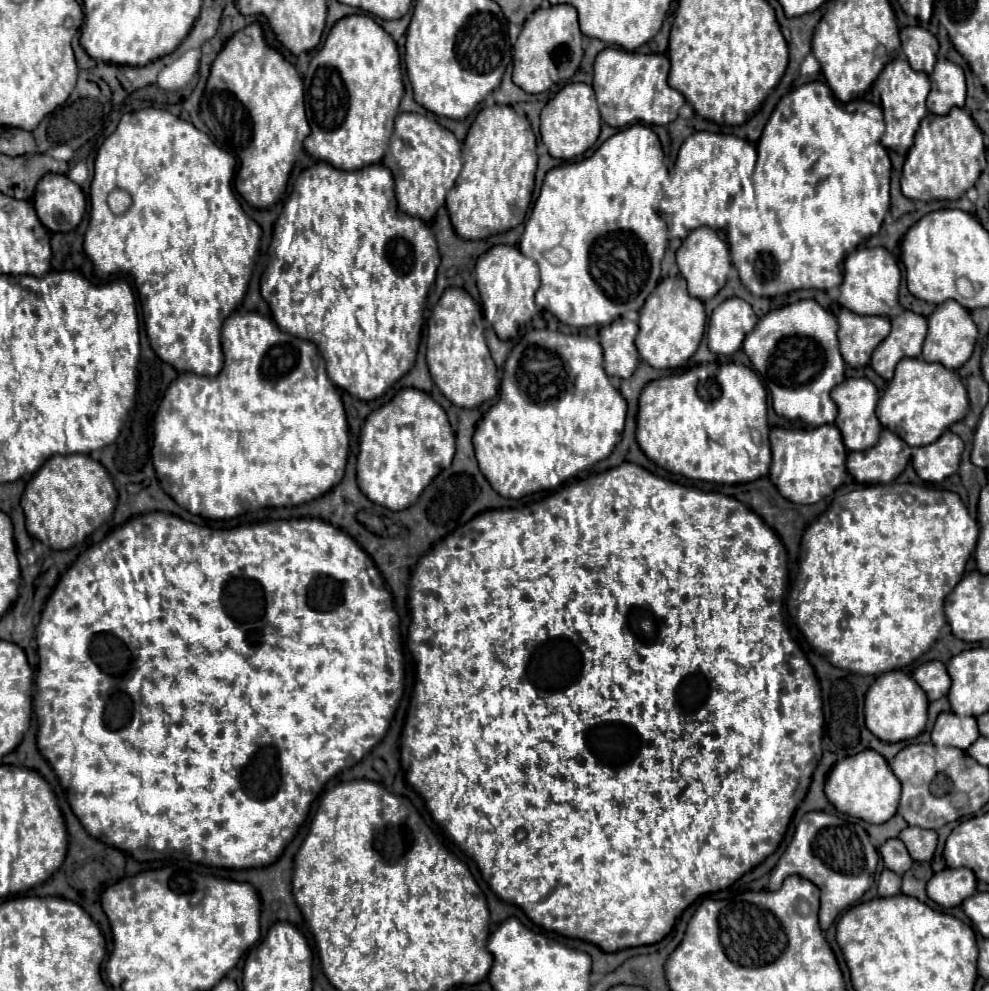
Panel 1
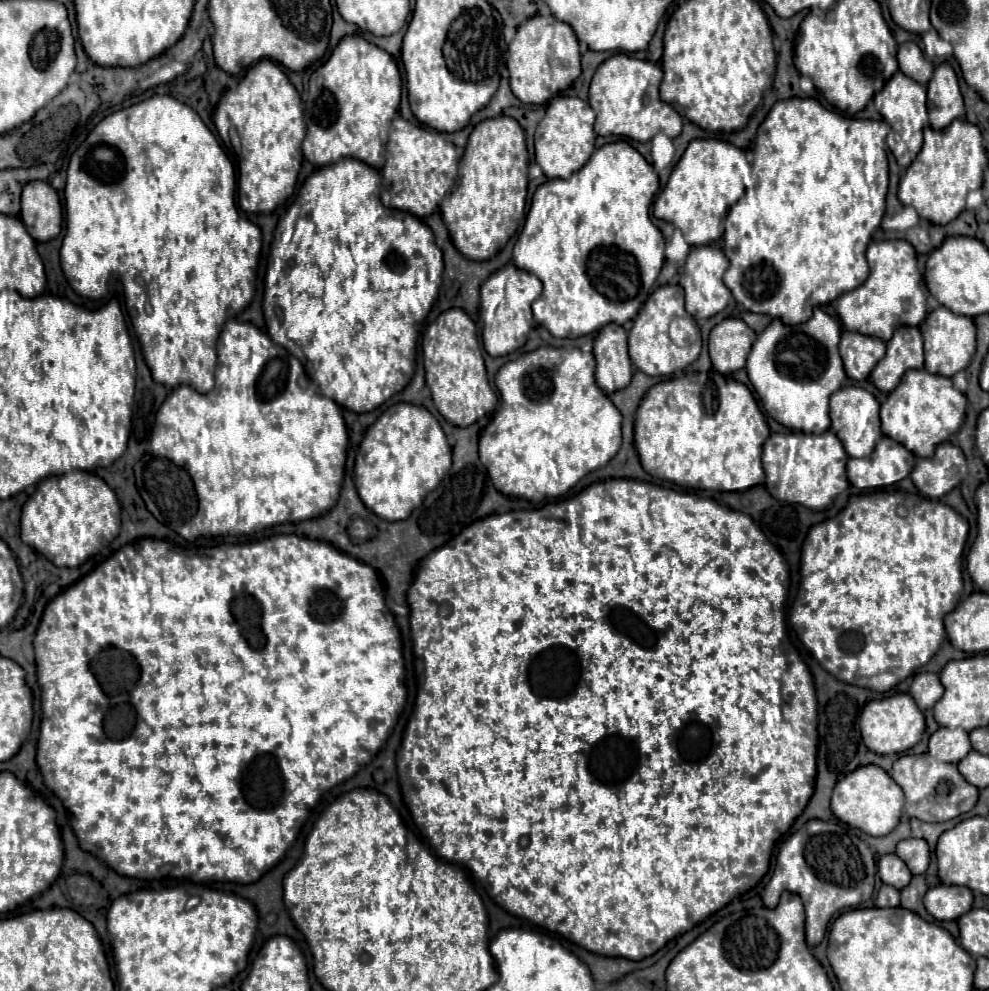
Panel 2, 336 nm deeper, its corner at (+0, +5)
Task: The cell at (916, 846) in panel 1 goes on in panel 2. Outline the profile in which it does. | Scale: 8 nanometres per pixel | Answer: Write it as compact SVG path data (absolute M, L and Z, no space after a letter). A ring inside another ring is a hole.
M903 839L897 843L895 855L905 861L913 875L921 875L927 871L929 865L929 847L925 839Z

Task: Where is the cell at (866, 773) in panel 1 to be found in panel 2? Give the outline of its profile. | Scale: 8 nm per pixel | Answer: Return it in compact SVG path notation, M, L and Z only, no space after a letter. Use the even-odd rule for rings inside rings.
M875 765L869 767L857 767L857 771L849 773L845 779L837 783L833 789L833 799L831 799L831 809L835 817L867 835L873 837L883 837L891 833L903 813L903 791L893 783L893 779Z

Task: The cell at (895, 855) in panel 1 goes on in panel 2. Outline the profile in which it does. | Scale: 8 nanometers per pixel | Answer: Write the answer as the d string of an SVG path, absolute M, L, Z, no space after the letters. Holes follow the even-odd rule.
M895 853L883 855L879 859L879 869L877 871L879 871L879 877L885 885L891 885L891 887L897 887L897 889L907 887L911 877L913 877L911 871L907 869L907 865Z

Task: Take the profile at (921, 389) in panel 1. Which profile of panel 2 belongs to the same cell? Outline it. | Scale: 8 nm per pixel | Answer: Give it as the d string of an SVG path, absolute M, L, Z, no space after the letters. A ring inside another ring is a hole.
M909 369L895 391L881 405L881 429L903 447L909 447L917 457L929 457L939 443L955 435L965 419L967 399L957 391L951 379L929 375L925 369Z

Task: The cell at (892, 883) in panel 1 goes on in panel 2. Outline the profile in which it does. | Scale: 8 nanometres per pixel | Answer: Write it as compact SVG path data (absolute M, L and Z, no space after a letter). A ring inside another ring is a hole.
M883 885L877 895L877 907L899 907L899 891L895 887Z

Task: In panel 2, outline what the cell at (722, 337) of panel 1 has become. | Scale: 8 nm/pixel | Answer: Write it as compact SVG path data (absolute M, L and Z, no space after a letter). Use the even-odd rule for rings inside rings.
M725 319L713 327L709 337L709 355L713 369L721 375L731 375L745 367L755 333L739 319Z

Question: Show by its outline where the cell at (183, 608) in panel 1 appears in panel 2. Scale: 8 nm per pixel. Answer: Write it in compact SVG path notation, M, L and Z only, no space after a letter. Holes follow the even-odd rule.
M275 535L257 543L217 545L193 553L185 553L185 549L161 539L137 539L121 547L47 605L33 647L43 707L37 741L37 765L43 781L63 801L83 851L89 851L119 875L147 881L183 877L197 883L255 883L281 861L317 799L331 787L353 777L355 771L377 755L391 735L407 699L399 629L385 605L377 571L365 563L357 563L357 559L337 551L329 543L297 535Z

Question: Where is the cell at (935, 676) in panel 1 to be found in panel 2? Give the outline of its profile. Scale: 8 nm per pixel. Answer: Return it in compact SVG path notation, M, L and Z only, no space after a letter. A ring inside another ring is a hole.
M917 673L911 683L909 693L915 699L917 707L921 711L927 711L937 703L937 699L941 699L943 687L941 687L941 681L935 673Z

